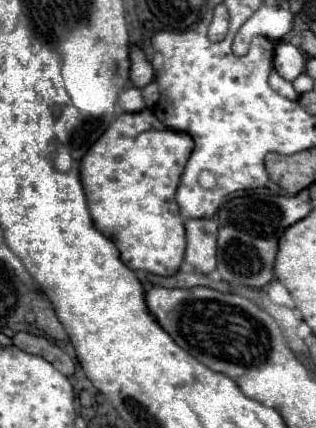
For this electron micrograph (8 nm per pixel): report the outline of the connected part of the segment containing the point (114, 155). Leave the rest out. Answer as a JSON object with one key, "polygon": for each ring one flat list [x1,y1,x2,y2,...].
{"polygon":[[145,108,141,112,125,112,117,116,111,122,111,126,103,132,103,136,81,158,79,172,91,218,97,230,117,244,123,264,131,266,131,270,145,270,159,276,173,276,179,264,183,262,185,228,179,208,175,204,175,190,191,150,193,138,175,130,171,130,169,134,167,128,155,118,155,114,149,108]]}

